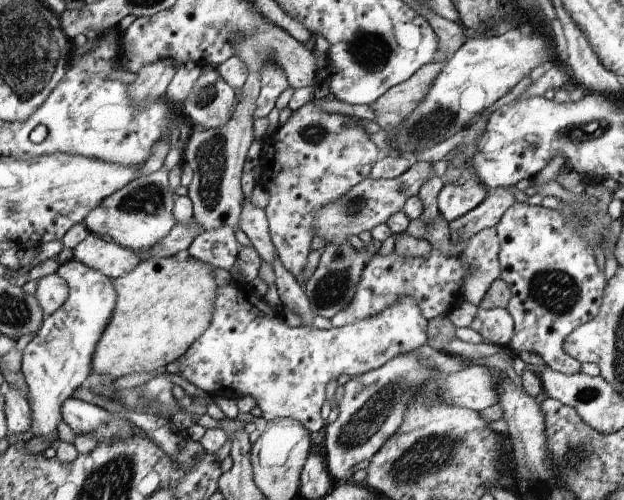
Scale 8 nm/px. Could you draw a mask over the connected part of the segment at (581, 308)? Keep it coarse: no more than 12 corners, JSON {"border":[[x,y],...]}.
{"border":[[514,202],[495,227],[516,322],[508,347],[554,371],[607,284],[559,210]]}

